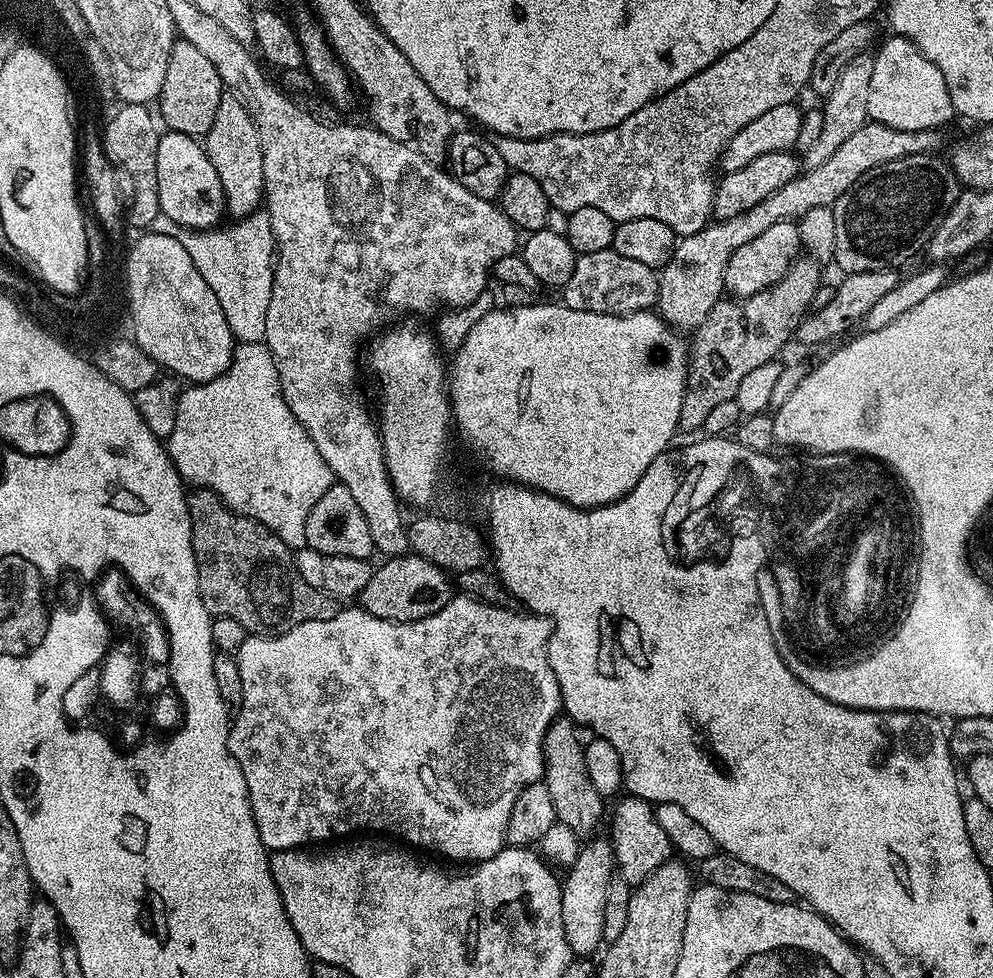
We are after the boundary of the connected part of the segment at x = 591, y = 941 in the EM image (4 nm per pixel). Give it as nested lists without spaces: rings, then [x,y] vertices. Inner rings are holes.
[[[589,839],[581,847],[578,858],[567,869],[568,877],[563,877],[560,890],[562,926],[566,930],[566,942],[570,946],[570,950],[580,958],[591,957],[591,952],[596,947],[599,949],[605,943],[602,934],[602,914],[606,910],[606,890],[610,890],[610,882],[614,878],[611,839],[596,839]]]

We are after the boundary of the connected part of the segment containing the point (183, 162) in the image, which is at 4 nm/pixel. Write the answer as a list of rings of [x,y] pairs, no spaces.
[[[171,130],[165,131],[158,142],[156,173],[161,213],[182,227],[195,230],[207,229],[210,224],[208,219],[225,211],[222,184],[204,150],[203,143],[197,137]]]

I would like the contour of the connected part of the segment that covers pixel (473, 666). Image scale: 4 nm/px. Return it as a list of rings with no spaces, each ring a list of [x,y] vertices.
[[[456,594],[449,604],[441,606],[437,612],[432,612],[429,616],[417,615],[415,618],[407,620],[406,623],[397,620],[383,620],[374,614],[370,614],[359,606],[341,607],[340,612],[329,620],[311,620],[302,622],[294,626],[288,632],[279,634],[252,634],[242,642],[240,651],[235,653],[238,662],[238,670],[242,674],[242,702],[239,708],[235,709],[234,719],[228,729],[228,749],[234,754],[238,766],[242,766],[242,774],[246,774],[246,790],[250,794],[250,806],[254,814],[254,822],[260,831],[260,837],[265,848],[272,852],[281,852],[287,848],[299,848],[301,846],[312,846],[317,842],[328,842],[331,836],[344,838],[351,828],[369,828],[372,832],[389,832],[392,836],[401,836],[403,843],[408,846],[420,848],[433,848],[436,852],[441,852],[444,856],[449,856],[452,860],[464,860],[460,862],[479,862],[489,860],[494,854],[498,854],[500,849],[505,847],[508,835],[508,823],[510,822],[510,810],[514,810],[514,802],[518,794],[527,784],[537,783],[544,774],[544,735],[548,732],[548,727],[561,715],[562,701],[560,699],[560,687],[556,681],[554,670],[548,661],[548,639],[552,637],[554,627],[551,620],[546,616],[533,614],[527,610],[511,612],[511,607],[500,607],[494,604],[485,603],[481,599],[473,598],[468,594]]]

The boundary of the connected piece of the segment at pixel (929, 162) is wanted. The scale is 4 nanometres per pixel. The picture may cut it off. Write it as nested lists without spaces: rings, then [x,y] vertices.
[[[939,155],[907,156],[892,164],[883,164],[868,172],[846,194],[836,200],[834,214],[834,234],[836,235],[836,254],[834,264],[841,268],[841,273],[887,272],[899,269],[899,264],[912,260],[927,249],[938,222],[946,218],[948,208],[962,191],[962,185],[956,179],[951,163],[947,159],[939,160]]]

